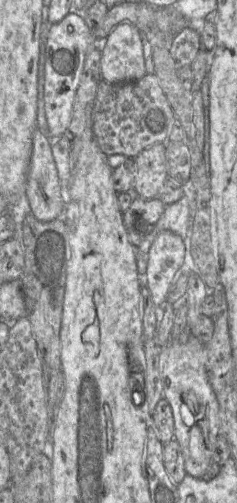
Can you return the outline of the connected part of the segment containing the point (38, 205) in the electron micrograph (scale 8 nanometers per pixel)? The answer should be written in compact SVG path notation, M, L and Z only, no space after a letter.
M36 129L27 173L26 196L30 212L40 221L59 218L65 210L61 189L48 134Z

